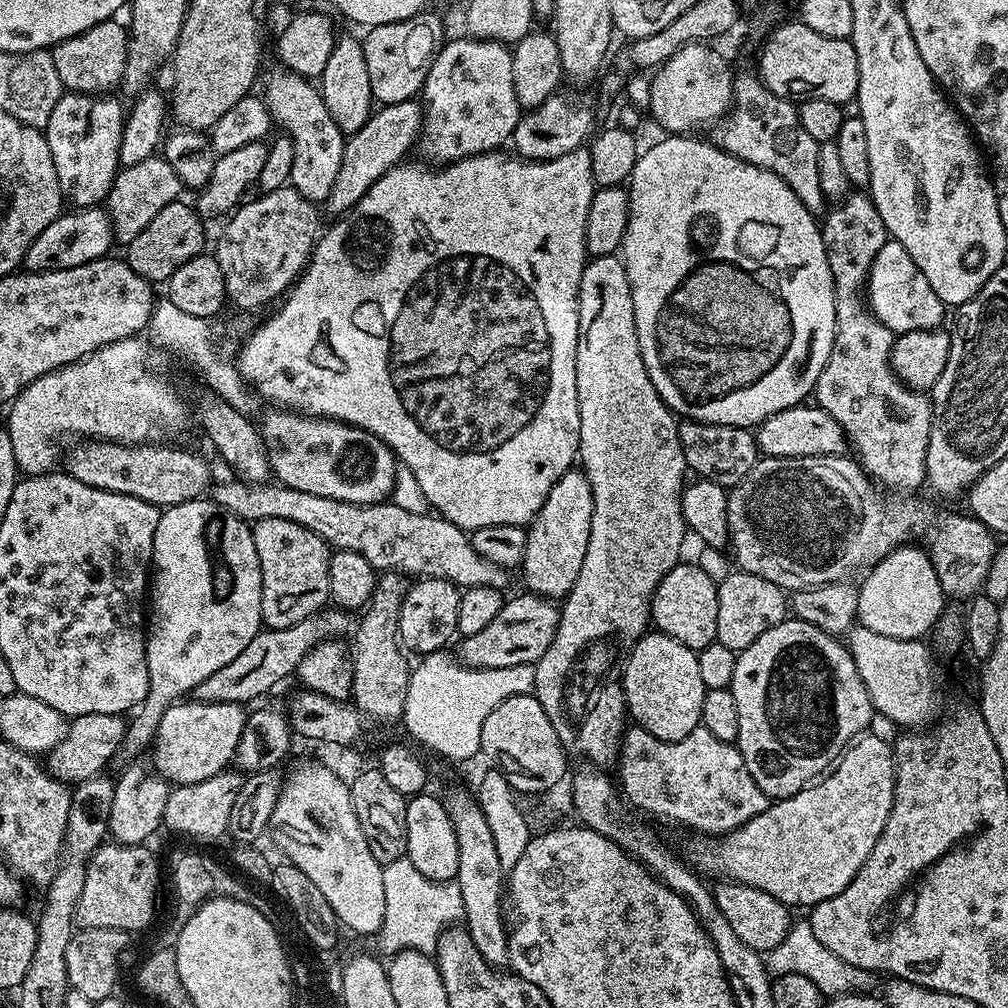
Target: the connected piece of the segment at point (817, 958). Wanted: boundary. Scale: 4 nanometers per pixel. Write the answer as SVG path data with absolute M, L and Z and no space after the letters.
M804 918L797 919L792 929L786 934L786 938L782 938L782 942L774 946L774 950L766 953L766 963L773 977L782 974L802 974L802 978L810 978L810 982L814 982L814 986L818 986L821 993L828 998L867 993L871 989L868 987L874 980L873 973L862 970L858 966L852 966L850 962L844 962L842 958L838 958L838 954L826 950L826 946L822 946L822 942L814 938L814 930Z

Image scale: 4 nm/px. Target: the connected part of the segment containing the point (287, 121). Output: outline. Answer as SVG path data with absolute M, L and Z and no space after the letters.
M275 66L263 73L264 92L262 99L273 121L294 142L294 166L291 187L302 194L302 198L313 202L324 202L333 189L338 166L341 165L346 133L330 118L319 87L311 79L299 76L283 66Z

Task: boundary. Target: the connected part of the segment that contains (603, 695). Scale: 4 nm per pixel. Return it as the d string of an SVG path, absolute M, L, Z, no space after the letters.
M613 254L610 256L592 256L588 263L584 266L584 273L582 274L582 282L580 283L580 313L578 314L578 350L576 351L576 385L578 386L578 414L580 415L580 450L578 453L578 464L582 469L584 476L590 482L592 487L592 497L594 498L594 514L590 518L590 542L586 542L586 558L582 558L582 570L578 570L578 578L574 582L574 586L568 591L568 595L563 597L562 607L560 608L560 621L558 622L558 630L554 634L554 642L550 642L550 646L546 650L546 654L542 654L542 658L537 660L536 677L534 678L535 698L542 706L542 710L546 710L546 718L550 718L550 722L554 726L554 730L558 734L558 738L562 742L565 752L569 757L576 758L581 756L581 761L587 762L592 766L608 766L604 764L615 765L620 754L620 741L626 731L626 709L624 706L624 681L622 679L624 674L624 661L628 659L628 653L632 651L632 647L636 645L639 640L649 631L650 617L652 614L652 595L658 586L658 582L662 582L662 578L666 578L666 574L670 574L670 570L674 565L681 563L682 556L680 551L684 548L684 536L686 537L686 525L682 518L682 502L680 495L683 494L686 487L686 479L684 474L689 471L687 463L683 458L682 446L679 442L679 430L677 428L678 420L673 412L666 407L662 402L660 395L654 390L654 382L650 382L650 374L646 374L646 366L642 362L642 350L638 346L638 334L636 333L636 323L634 322L634 298L632 297L632 287L628 281L628 275L624 269L624 261L619 255Z

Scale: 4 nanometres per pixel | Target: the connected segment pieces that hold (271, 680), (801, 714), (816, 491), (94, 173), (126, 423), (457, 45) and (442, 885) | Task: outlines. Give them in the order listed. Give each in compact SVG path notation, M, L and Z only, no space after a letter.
M328 606L310 614L310 618L302 618L302 622L298 622L294 626L265 627L254 638L250 638L250 646L246 646L246 650L242 650L242 654L238 654L238 658L226 662L226 666L222 666L222 670L214 670L214 674L210 674L210 678L206 678L200 683L194 693L195 699L201 700L203 704L230 702L248 706L251 700L256 700L259 696L266 695L271 688L278 687L291 672L293 675L299 669L302 658L306 658L309 650L316 647L321 640L344 638L347 632L349 635L353 624L353 617L344 609Z
M785 618L778 626L766 630L762 638L750 642L750 646L746 646L746 650L742 650L737 655L731 690L734 694L734 702L738 706L738 738L735 745L739 748L746 762L746 770L750 770L754 782L758 782L761 790L773 801L784 800L787 796L798 794L821 774L827 773L835 765L840 753L867 729L864 727L871 722L872 716L874 717L870 694L866 694L866 686L862 686L862 678L858 678L858 666L854 666L854 658L847 647L829 632L823 632L818 626L795 618Z
M844 454L839 456L803 456L802 458L764 456L757 460L756 464L745 474L739 484L732 486L728 492L728 538L730 549L732 548L730 556L734 561L735 567L742 572L758 574L762 578L774 582L779 588L785 590L803 590L818 584L834 584L843 581L845 578L851 577L848 575L855 568L864 568L863 570L871 569L873 564L877 564L879 560L886 558L895 548L905 547L909 542L915 541L912 540L915 536L924 536L924 541L922 541L923 547L932 560L932 565L938 574L938 582L942 586L945 597L952 599L953 596L954 599L964 602L977 595L984 587L986 570L990 570L990 562L994 558L998 547L997 537L994 535L991 527L981 522L981 520L977 520L971 514L963 514L964 516L940 516L936 520L935 510L924 500L912 500L916 498L883 500L880 497L881 489L877 487L872 477L860 467L855 459L849 458L847 460L846 457L847 455Z
M65 91L50 113L50 122L42 129L54 157L54 170L58 170L61 193L67 199L69 196L76 208L103 205L121 167L120 143L126 108L114 97L112 94L87 96L84 92Z
M143 335L131 336L130 338L122 338L118 342L110 342L106 346L102 346L96 352L91 352L85 356L83 360L76 360L73 364L67 364L65 368L55 368L52 372L42 374L34 382L30 382L11 401L8 412L8 420L12 424L16 424L19 420L24 420L20 424L20 436L14 439L14 458L16 459L16 467L24 476L43 476L44 473L53 471L57 467L56 464L56 443L64 440L67 436L76 436L72 438L91 438L94 440L112 440L116 444L146 444L149 442L166 442L169 436L176 436L180 430L187 426L188 416L190 420L190 404L180 397L178 389L172 385L168 378L168 360L169 357L151 339L145 338Z
M449 39L441 47L440 53L432 61L422 89L423 120L418 149L428 159L425 161L436 166L447 166L484 152L503 149L511 141L514 126L518 126L522 115L520 103L514 94L514 70L509 45L500 44L497 40L463 39Z
M395 860L383 865L382 891L386 893L386 914L378 939L392 950L412 948L415 952L435 953L438 938L445 928L453 927L463 917L462 890L455 880L431 880L421 874L414 862Z

